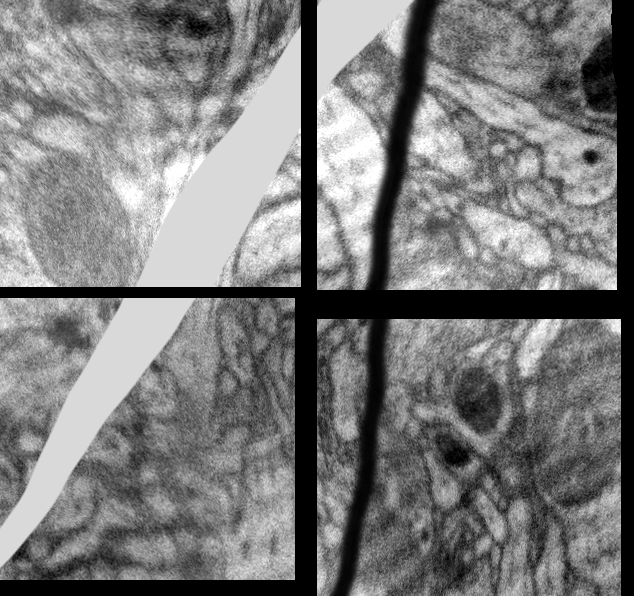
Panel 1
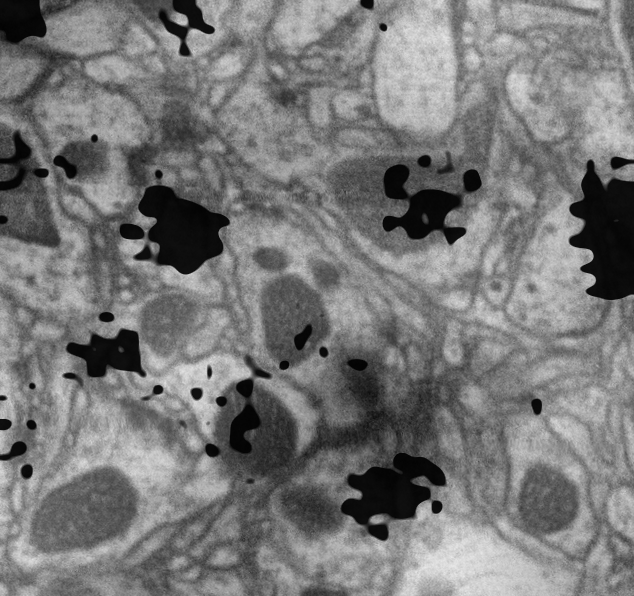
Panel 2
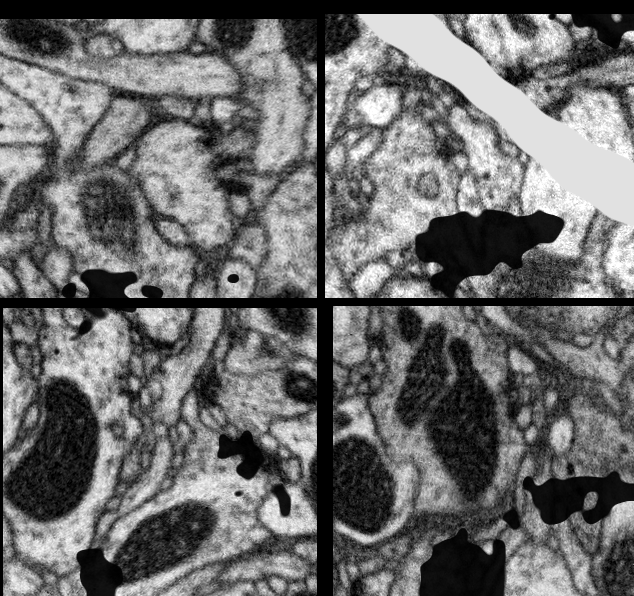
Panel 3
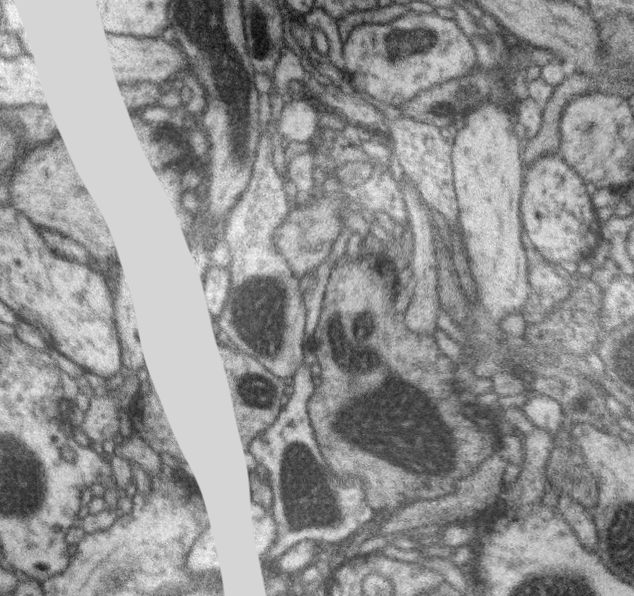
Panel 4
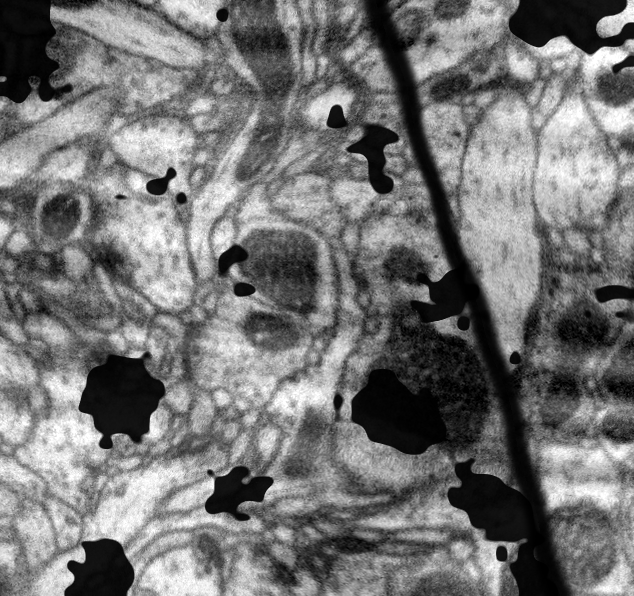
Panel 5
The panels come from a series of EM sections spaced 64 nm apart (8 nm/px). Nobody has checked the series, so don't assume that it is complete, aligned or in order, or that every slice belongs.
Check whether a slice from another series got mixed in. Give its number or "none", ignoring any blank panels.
1

